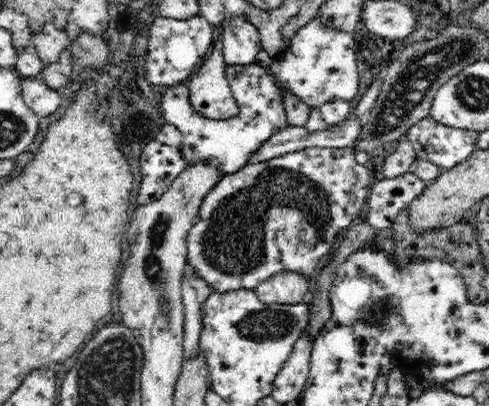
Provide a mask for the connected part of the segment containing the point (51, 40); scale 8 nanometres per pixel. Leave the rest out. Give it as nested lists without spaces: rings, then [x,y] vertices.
[[[47,22],[43,28],[31,37],[32,45],[36,48],[40,59],[45,65],[58,61],[60,54],[68,48],[69,35],[55,26],[53,22]]]

